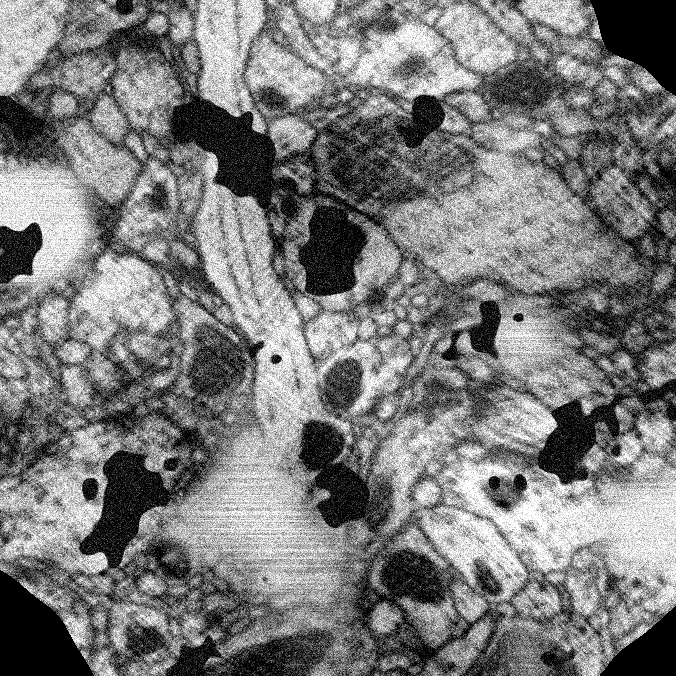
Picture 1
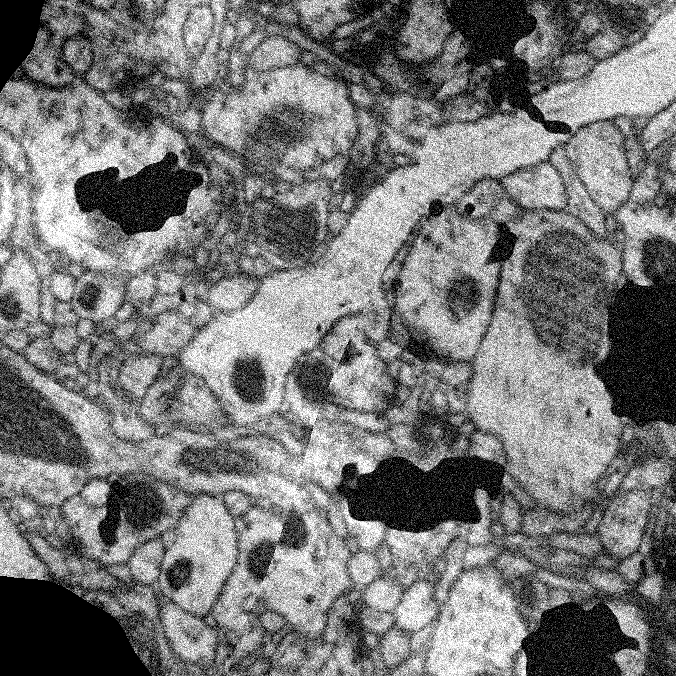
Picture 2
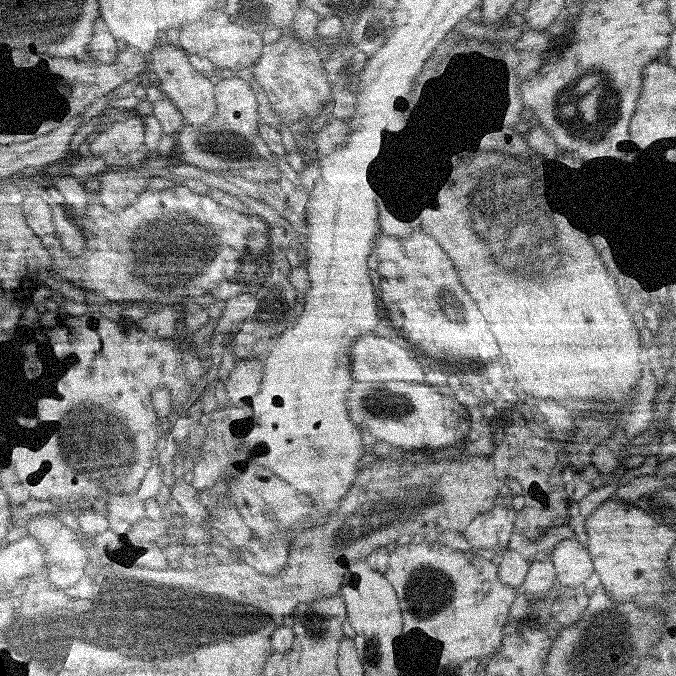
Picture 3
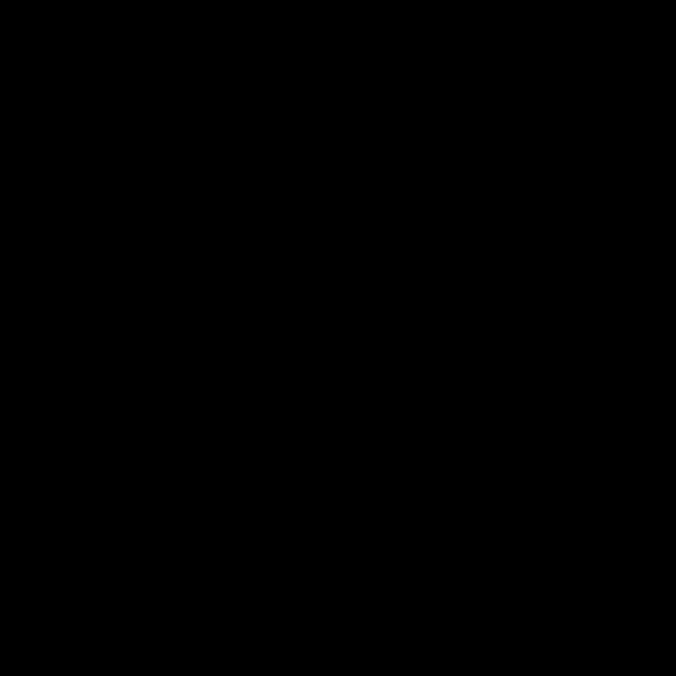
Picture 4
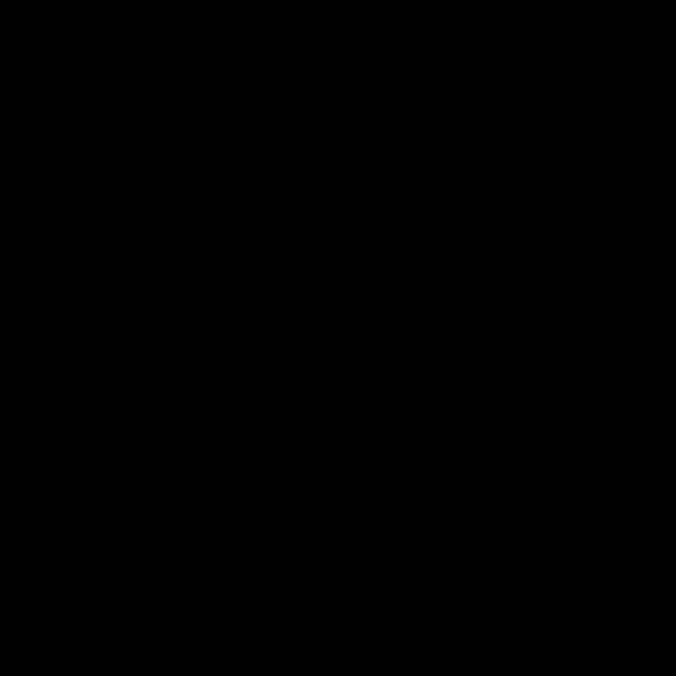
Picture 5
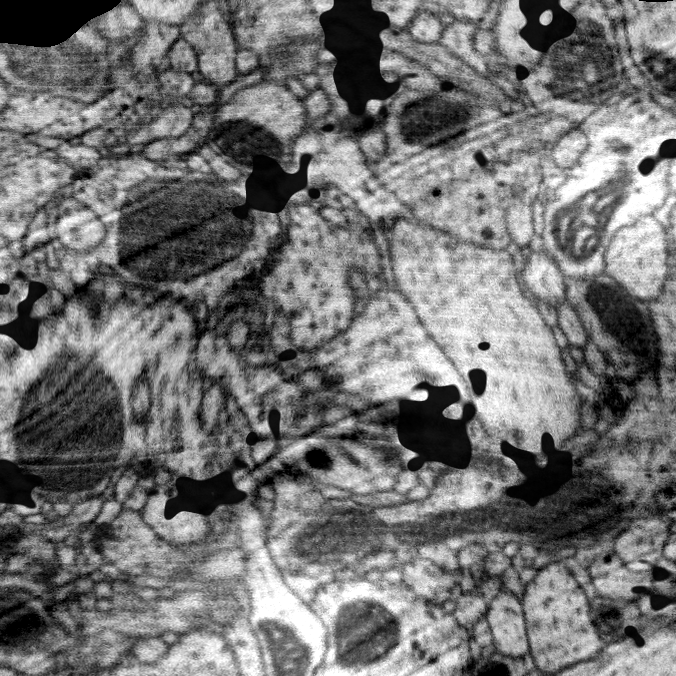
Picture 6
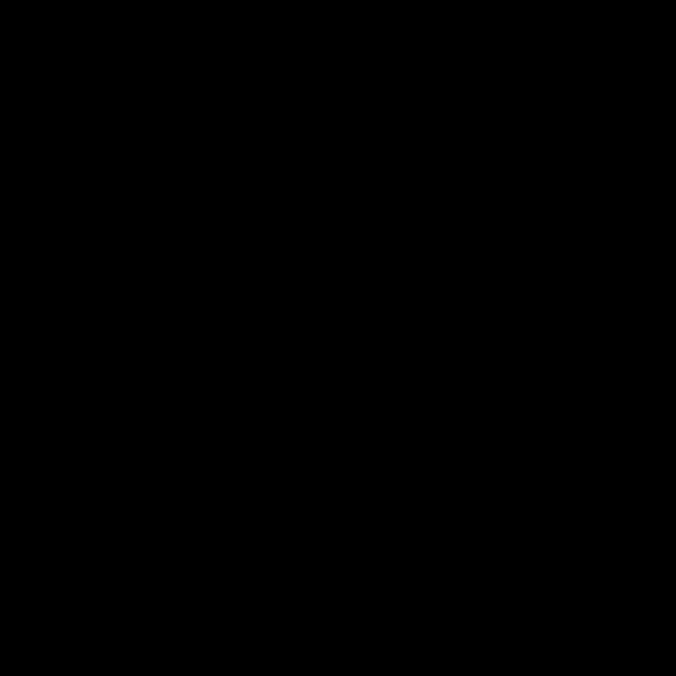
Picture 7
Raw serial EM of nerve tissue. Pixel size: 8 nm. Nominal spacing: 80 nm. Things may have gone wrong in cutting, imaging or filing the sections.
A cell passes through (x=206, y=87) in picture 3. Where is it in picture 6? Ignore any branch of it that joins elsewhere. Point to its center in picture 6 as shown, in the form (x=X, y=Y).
(x=211, y=35)

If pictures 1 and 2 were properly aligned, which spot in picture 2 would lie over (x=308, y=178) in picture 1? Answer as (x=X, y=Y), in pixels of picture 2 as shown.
(x=515, y=222)

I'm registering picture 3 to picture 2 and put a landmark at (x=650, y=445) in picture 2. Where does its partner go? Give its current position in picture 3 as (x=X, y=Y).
(x=668, y=310)

